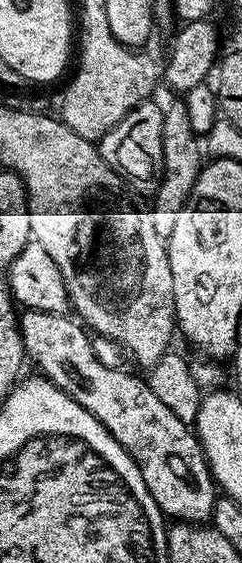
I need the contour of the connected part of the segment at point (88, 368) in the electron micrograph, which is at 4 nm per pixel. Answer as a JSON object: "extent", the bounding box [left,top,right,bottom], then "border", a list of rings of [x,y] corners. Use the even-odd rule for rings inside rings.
{"extent":[20,309,218,523],"border":[[[37,309],[21,312],[20,333],[24,337],[24,351],[27,360],[31,362],[31,364],[33,361],[33,363],[40,368],[37,370],[39,370],[43,376],[47,377],[48,380],[55,383],[59,389],[66,391],[66,395],[70,395],[82,407],[86,407],[86,411],[90,411],[90,415],[94,415],[94,419],[98,419],[98,423],[102,423],[102,427],[106,427],[108,434],[114,439],[118,439],[118,443],[122,443],[122,447],[131,455],[134,459],[134,463],[142,471],[142,479],[146,479],[146,487],[150,491],[150,495],[154,495],[154,503],[158,503],[158,507],[165,518],[171,519],[176,523],[211,522],[214,503],[218,496],[218,486],[216,482],[212,480],[212,470],[208,468],[208,462],[204,460],[204,448],[200,445],[200,439],[190,428],[189,422],[178,419],[178,415],[174,415],[174,411],[169,411],[158,399],[158,395],[154,395],[154,391],[150,391],[148,382],[143,376],[135,377],[134,374],[127,373],[127,368],[124,367],[111,369],[110,367],[106,367],[103,363],[98,363],[98,355],[94,355],[92,337],[86,332],[85,326],[81,324],[79,320],[73,319],[71,316],[61,315],[59,313],[43,313]]]}

